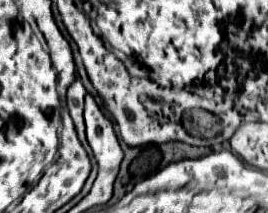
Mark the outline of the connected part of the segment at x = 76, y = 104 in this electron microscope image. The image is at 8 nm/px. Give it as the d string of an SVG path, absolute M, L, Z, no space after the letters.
M76 73L72 85L68 87L68 109L70 109L70 115L78 127L78 131L82 131L82 109L84 109L84 95L86 95L86 89Z

